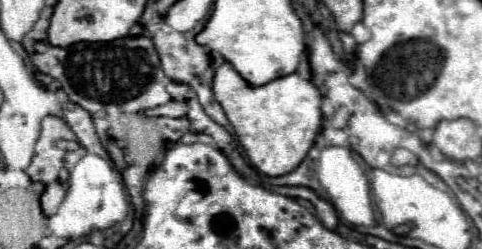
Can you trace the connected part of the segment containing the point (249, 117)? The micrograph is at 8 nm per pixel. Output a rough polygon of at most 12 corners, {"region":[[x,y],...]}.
{"region":[[297,72],[213,94],[249,162],[293,172],[321,130],[321,90]]}

